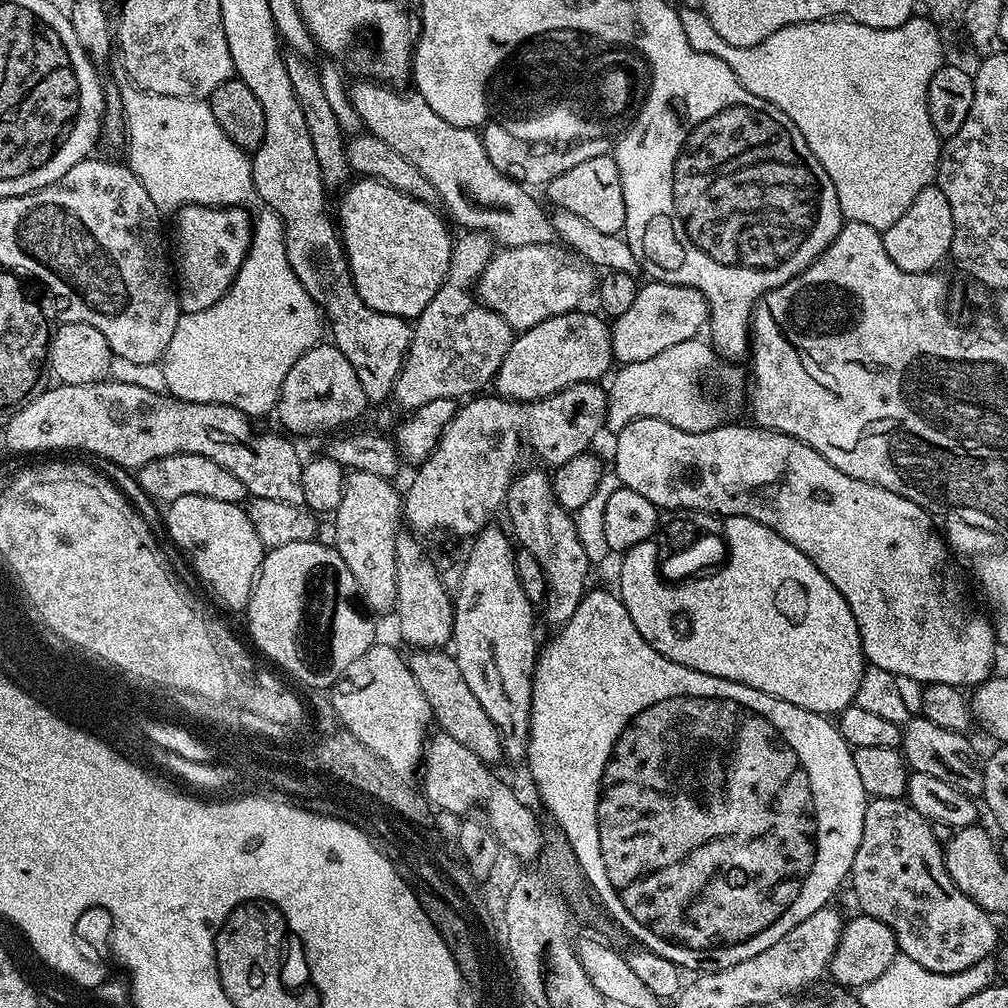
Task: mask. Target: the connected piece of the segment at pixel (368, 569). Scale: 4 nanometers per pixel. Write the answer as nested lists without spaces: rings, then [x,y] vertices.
[[[349,471],[344,478],[342,502],[334,509],[334,516],[336,516],[335,550],[342,558],[342,562],[346,562],[350,574],[354,574],[356,591],[363,607],[372,614],[388,611],[391,613],[396,606],[398,562],[394,558],[394,546],[396,537],[402,528],[402,496],[400,492],[396,493],[396,486],[393,481],[378,478],[378,474]]]

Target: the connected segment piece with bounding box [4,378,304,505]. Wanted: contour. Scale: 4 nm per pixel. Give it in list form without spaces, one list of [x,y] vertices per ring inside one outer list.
[[[109,378],[102,382],[94,382],[86,386],[70,386],[69,384],[57,383],[56,388],[48,388],[37,391],[27,402],[19,405],[11,413],[12,416],[8,420],[8,425],[4,428],[4,444],[12,452],[56,452],[52,454],[64,454],[69,448],[72,452],[89,452],[92,456],[101,456],[104,460],[109,460],[112,464],[117,464],[120,468],[132,468],[139,470],[142,466],[146,466],[150,462],[154,462],[158,458],[166,458],[174,454],[198,454],[202,458],[210,458],[210,462],[218,462],[218,466],[226,466],[226,470],[230,470],[230,474],[234,474],[234,478],[238,478],[238,482],[242,482],[242,486],[246,486],[248,496],[257,496],[258,498],[274,498],[277,502],[290,502],[291,504],[304,504],[304,495],[302,494],[302,470],[304,464],[300,460],[300,452],[291,444],[293,441],[287,435],[279,434],[275,436],[272,432],[256,432],[253,421],[242,410],[238,410],[229,404],[199,404],[198,402],[186,402],[178,400],[171,394],[165,394],[163,391],[155,392],[152,388],[143,388],[140,384],[131,384],[128,380],[115,380]]]

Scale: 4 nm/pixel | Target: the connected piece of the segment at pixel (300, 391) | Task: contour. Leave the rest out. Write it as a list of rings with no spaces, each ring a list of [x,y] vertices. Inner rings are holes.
[[[321,342],[306,350],[306,354],[290,366],[290,374],[286,374],[276,400],[274,416],[280,419],[285,433],[293,437],[312,436],[315,432],[328,432],[358,419],[368,407],[362,382],[358,382],[358,374],[354,374],[354,366],[350,366],[346,354],[331,342]]]

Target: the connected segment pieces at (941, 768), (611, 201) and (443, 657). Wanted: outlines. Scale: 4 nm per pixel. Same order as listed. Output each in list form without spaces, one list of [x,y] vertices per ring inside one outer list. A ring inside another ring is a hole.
[[[923,715],[909,719],[903,725],[900,738],[900,748],[905,765],[912,772],[931,774],[933,778],[942,778],[942,782],[950,782],[958,790],[962,790],[973,798],[979,797],[984,791],[984,770],[981,757],[976,757],[972,744],[967,740],[964,732],[935,725]]]
[[[605,154],[598,158],[590,158],[586,162],[578,162],[578,166],[570,166],[566,174],[558,174],[558,178],[546,185],[548,192],[547,203],[562,210],[568,210],[570,214],[578,214],[578,218],[583,218],[594,226],[594,230],[602,230],[602,234],[620,234],[624,231],[626,222],[626,202],[622,198],[622,178],[616,165],[616,157],[612,154]]]
[[[418,648],[409,653],[406,656],[408,669],[410,674],[414,674],[414,682],[418,682],[418,690],[426,694],[435,727],[456,742],[461,742],[466,750],[476,754],[485,764],[494,766],[496,762],[501,763],[504,751],[498,726],[490,722],[490,714],[486,714],[486,710],[482,710],[482,702],[474,698],[466,678],[462,678],[462,670],[458,670],[455,655],[438,648]]]

